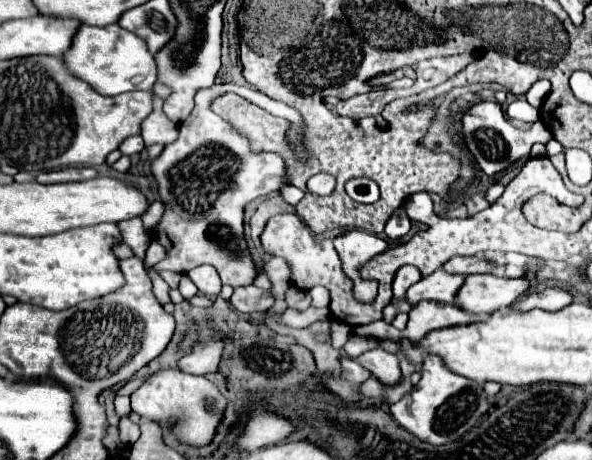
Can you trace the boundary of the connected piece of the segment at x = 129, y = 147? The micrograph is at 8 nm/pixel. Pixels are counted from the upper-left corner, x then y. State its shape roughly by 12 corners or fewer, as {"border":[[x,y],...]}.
{"border":[[127,137],[119,151],[123,155],[141,153],[143,137]]}

